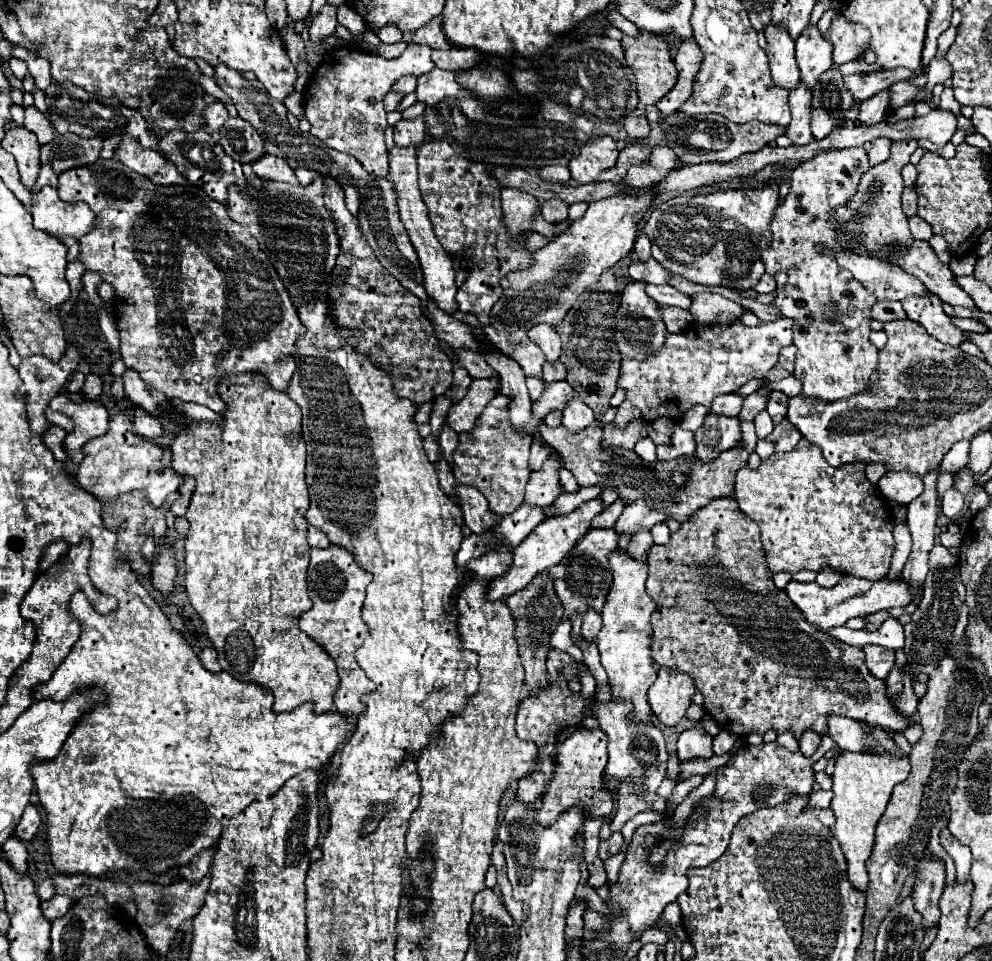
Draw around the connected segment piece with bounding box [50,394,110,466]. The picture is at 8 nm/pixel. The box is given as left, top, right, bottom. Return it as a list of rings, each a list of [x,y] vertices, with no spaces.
[[[58,394],[52,402],[50,402],[50,408],[54,410],[60,410],[64,412],[66,416],[70,416],[74,420],[74,432],[66,436],[64,444],[66,444],[66,454],[70,458],[70,462],[74,466],[78,466],[84,458],[82,454],[82,446],[96,438],[96,436],[102,436],[108,432],[108,410],[100,404],[100,402],[72,402],[68,396],[64,394]]]

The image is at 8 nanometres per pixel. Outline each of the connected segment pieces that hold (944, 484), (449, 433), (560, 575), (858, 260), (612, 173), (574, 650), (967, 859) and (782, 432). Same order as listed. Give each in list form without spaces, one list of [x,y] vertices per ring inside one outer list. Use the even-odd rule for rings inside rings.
[[[946,472],[941,474],[937,480],[937,488],[938,488],[938,503],[940,508],[942,507],[942,496],[944,492],[949,488],[953,487],[954,484],[954,475],[951,472]]]
[[[444,424],[442,432],[440,432],[440,446],[442,446],[442,452],[450,464],[452,464],[452,454],[456,450],[456,444],[458,444],[458,434],[448,424]]]
[[[592,528],[578,546],[574,546],[564,560],[550,568],[550,574],[554,576],[554,588],[558,592],[558,598],[562,600],[564,608],[566,608],[566,616],[574,612],[586,614],[588,608],[594,608],[596,612],[602,610],[602,604],[606,602],[606,592],[610,590],[610,568],[606,568],[608,564],[608,554],[618,548],[618,536],[612,528]]]
[[[838,254],[838,264],[850,270],[878,300],[904,300],[906,296],[928,296],[928,288],[920,278],[902,272],[902,268],[860,254]]]
[[[628,144],[624,150],[620,150],[620,156],[618,156],[616,166],[604,170],[604,172],[596,178],[596,182],[620,180],[620,178],[626,176],[628,168],[630,168],[632,164],[642,164],[642,162],[648,160],[648,156],[650,156],[650,148],[646,148],[646,146],[636,146],[636,144]]]
[[[562,620],[562,622],[556,626],[556,630],[552,632],[550,644],[552,644],[552,648],[564,650],[564,652],[570,654],[574,660],[584,662],[582,650],[580,650],[578,646],[574,646],[574,642],[572,642],[572,638],[570,638],[570,630],[572,630],[572,624],[570,624],[568,620]]]
[[[948,828],[940,830],[940,844],[944,846],[944,850],[954,858],[956,862],[956,878],[962,882],[970,876],[970,862],[972,862],[972,854],[970,848],[960,844],[954,836],[950,836]]]
[[[786,418],[774,426],[772,434],[766,438],[768,442],[774,444],[776,452],[790,452],[798,442],[800,442],[802,434],[798,432],[798,428],[794,428]]]

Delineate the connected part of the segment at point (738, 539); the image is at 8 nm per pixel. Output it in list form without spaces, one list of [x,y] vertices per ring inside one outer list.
[[[734,496],[710,500],[684,520],[678,532],[670,534],[668,544],[650,548],[648,592],[658,604],[652,616],[654,662],[692,676],[704,696],[704,710],[722,730],[732,730],[738,738],[746,738],[750,732],[764,734],[770,728],[778,734],[790,730],[796,738],[806,728],[824,736],[826,716],[830,714],[882,726],[890,732],[904,732],[914,722],[890,704],[886,682],[870,674],[862,648],[838,642],[830,634],[806,624],[786,592],[774,586],[758,542],[758,526],[740,512]]]

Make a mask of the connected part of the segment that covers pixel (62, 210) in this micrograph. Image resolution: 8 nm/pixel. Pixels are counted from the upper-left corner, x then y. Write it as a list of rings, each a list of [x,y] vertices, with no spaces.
[[[50,186],[34,192],[30,212],[36,230],[50,232],[52,236],[74,236],[76,240],[90,232],[96,220],[88,204],[66,204],[58,198],[56,188]]]

